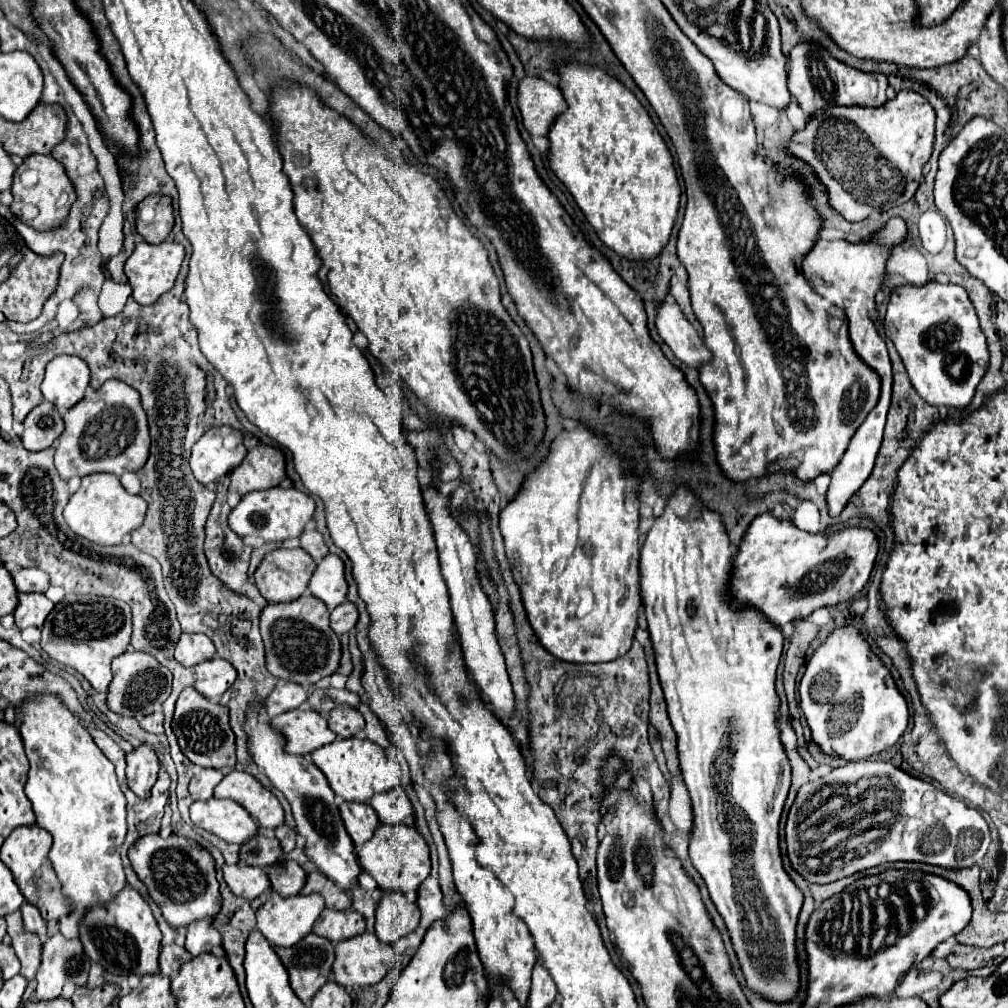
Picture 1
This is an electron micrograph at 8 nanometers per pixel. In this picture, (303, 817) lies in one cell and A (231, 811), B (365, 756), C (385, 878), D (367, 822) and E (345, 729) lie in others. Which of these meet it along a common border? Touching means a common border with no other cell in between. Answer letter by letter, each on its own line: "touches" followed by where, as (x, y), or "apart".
A: apart
B: touches (324, 777)
C: touches (357, 859)
D: touches (344, 825)
E: apart

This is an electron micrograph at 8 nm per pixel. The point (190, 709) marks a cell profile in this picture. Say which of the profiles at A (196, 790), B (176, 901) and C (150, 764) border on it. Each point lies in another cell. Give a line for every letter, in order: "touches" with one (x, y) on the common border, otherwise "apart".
A: touches (208, 767)
B: apart
C: apart

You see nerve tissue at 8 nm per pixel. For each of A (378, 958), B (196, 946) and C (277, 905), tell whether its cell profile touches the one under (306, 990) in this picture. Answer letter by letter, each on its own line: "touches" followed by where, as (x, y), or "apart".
A: touches (334, 957)
B: apart
C: touches (295, 943)

